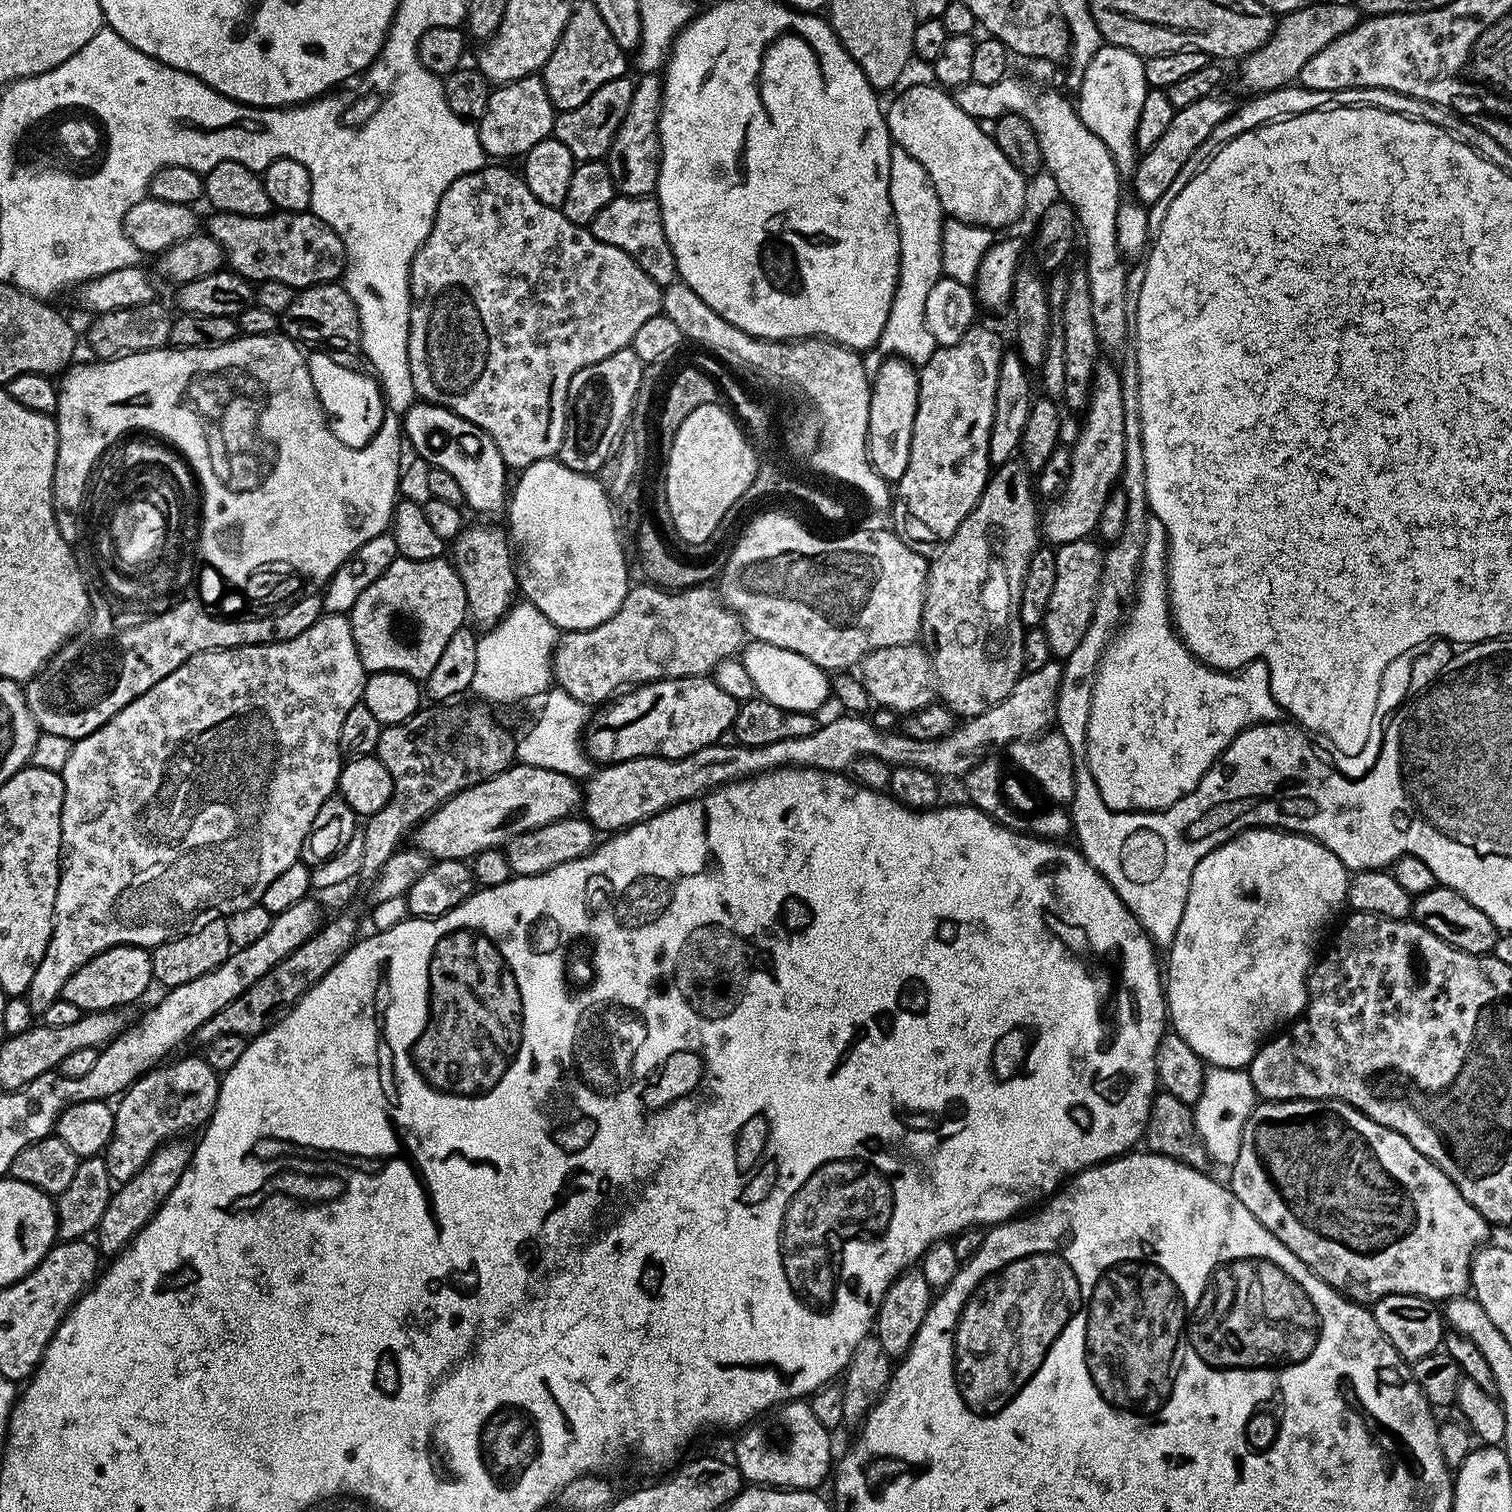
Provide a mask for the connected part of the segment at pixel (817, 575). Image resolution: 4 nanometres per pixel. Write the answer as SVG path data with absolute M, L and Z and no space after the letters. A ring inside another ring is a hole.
M764 512L757 520L749 522L748 529L741 534L740 541L736 544L736 549L729 554L728 561L724 564L724 573L720 576L718 595L724 607L732 609L740 617L747 635L752 640L761 640L767 644L782 646L786 650L794 650L794 654L802 654L802 658L810 658L810 662L825 670L851 669L876 650L903 644L916 644L922 632L929 561L923 560L920 557L923 555L907 540L901 538L895 531L892 532L856 532L853 536L840 536L837 540L827 540L824 536L815 536L806 525L799 524L794 517L787 516L784 512Z

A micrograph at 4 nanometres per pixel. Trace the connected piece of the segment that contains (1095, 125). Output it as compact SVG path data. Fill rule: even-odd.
M1105 43L1090 60L1076 94L1080 121L1110 150L1117 175L1126 180L1134 176L1140 159L1136 128L1149 89L1144 61L1125 47Z

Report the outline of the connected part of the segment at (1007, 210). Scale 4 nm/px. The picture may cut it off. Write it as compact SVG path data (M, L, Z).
M932 82L910 85L892 105L887 105L886 119L893 145L907 150L926 170L951 219L999 230L1023 214L1028 200L1025 176L1010 166L1010 158L998 150L987 131L980 129L981 121L959 108L943 87Z

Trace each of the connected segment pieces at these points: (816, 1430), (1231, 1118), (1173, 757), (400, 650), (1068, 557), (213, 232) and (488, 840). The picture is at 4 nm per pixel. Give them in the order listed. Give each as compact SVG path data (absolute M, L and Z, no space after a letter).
M790 1400L787 1404L779 1405L767 1418L757 1419L751 1426L745 1427L739 1436L734 1463L749 1485L816 1490L824 1479L824 1483L829 1479L833 1471L833 1433L822 1426L818 1418L814 1418L811 1403L804 1400Z
M1212 1068L1205 1075L1201 1097L1194 1105L1196 1129L1206 1146L1209 1157L1224 1166L1230 1166L1238 1158L1242 1146L1244 1127L1255 1110L1258 1097L1247 1071L1239 1068Z
M1155 518L1148 521L1148 541L1145 544L1145 552L1140 560L1139 577L1136 581L1136 595L1131 601L1126 612L1126 619L1121 623L1117 633L1108 643L1104 657L1100 660L1100 668L1096 672L1096 685L1092 691L1092 705L1090 706L1090 718L1088 719L1088 769L1094 774L1094 782L1102 794L1102 802L1106 802L1108 808L1116 812L1158 812L1169 808L1174 802L1178 802L1186 794L1195 790L1198 782L1210 770L1210 766L1230 746L1230 742L1245 728L1253 724L1267 724L1280 720L1280 703L1272 693L1272 675L1265 660L1256 660L1239 669L1235 674L1221 672L1219 668L1210 668L1201 662L1191 652L1180 638L1172 623L1172 609L1168 607L1168 535L1162 526L1162 522Z
M398 558L381 576L354 602L350 619L354 642L358 646L360 660L364 664L365 673L401 672L421 682L427 680L430 670L434 670L442 650L446 650L446 642L454 635L454 630L465 627L468 611L468 595L462 578L456 573L455 563L447 559L438 560L406 560Z
M1087 539L1061 544L1055 551L1057 577L1050 602L1047 603L1042 631L1051 652L1055 655L1053 657L1058 660L1065 660L1074 652L1093 616L1093 606L1103 569L1103 555L1096 554L1093 542Z
M273 210L266 216L213 211L211 215L207 235L216 240L227 267L246 280L282 282L293 290L303 290L341 279L346 267L342 238L310 210Z
M516 762L508 771L454 794L445 804L441 804L431 812L425 820L421 820L414 829L414 837L416 836L414 844L429 858L467 861L482 850L507 845L508 841L518 834L533 832L538 826L546 826L550 822L569 819L575 813L572 811L575 808L577 811L581 804L582 788L573 777L558 770L539 768L537 764Z

